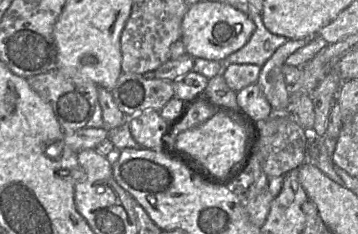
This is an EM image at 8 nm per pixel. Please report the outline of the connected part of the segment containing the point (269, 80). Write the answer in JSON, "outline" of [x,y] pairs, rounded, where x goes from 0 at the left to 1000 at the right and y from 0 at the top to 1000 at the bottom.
{"outline":[[[877,154],[841,167],[804,167],[774,205],[765,231],[729,282],[718,363],[754,440],[765,483],[791,483],[810,466],[804,359],[788,286],[807,235],[852,197]]]}

